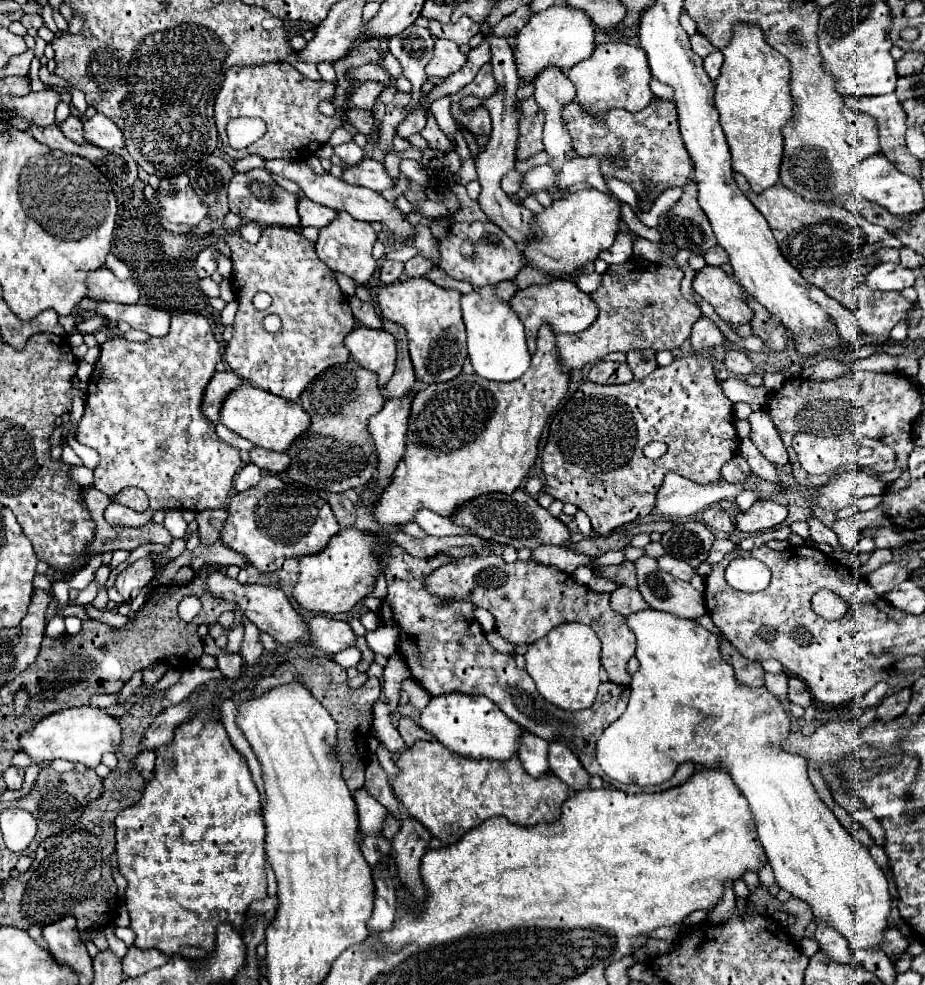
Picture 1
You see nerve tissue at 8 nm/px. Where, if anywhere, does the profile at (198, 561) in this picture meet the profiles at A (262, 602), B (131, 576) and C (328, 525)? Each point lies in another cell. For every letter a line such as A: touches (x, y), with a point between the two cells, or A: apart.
A: touches (208, 566)
B: apart
C: touches (236, 552)

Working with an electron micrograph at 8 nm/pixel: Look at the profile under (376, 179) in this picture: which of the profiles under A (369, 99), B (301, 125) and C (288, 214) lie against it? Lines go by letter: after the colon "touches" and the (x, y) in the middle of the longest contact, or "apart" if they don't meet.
A: apart
B: apart
C: apart

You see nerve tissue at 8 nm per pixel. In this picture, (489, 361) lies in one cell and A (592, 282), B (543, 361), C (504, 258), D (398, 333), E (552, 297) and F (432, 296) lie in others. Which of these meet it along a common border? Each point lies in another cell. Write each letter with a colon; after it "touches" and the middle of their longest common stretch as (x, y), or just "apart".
A: apart
B: touches (503, 381)
C: touches (484, 285)
D: apart
E: touches (523, 327)
F: touches (464, 325)

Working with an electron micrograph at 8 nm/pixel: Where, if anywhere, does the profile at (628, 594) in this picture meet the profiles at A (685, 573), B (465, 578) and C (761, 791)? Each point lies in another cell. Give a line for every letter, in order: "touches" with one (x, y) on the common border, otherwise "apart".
A: apart
B: touches (614, 609)
C: touches (637, 611)

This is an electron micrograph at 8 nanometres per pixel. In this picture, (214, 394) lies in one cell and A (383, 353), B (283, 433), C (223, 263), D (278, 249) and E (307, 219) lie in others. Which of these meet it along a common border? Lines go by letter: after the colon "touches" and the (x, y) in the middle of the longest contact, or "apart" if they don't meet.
A: apart
B: touches (224, 398)
C: apart
D: touches (236, 374)
E: apart

